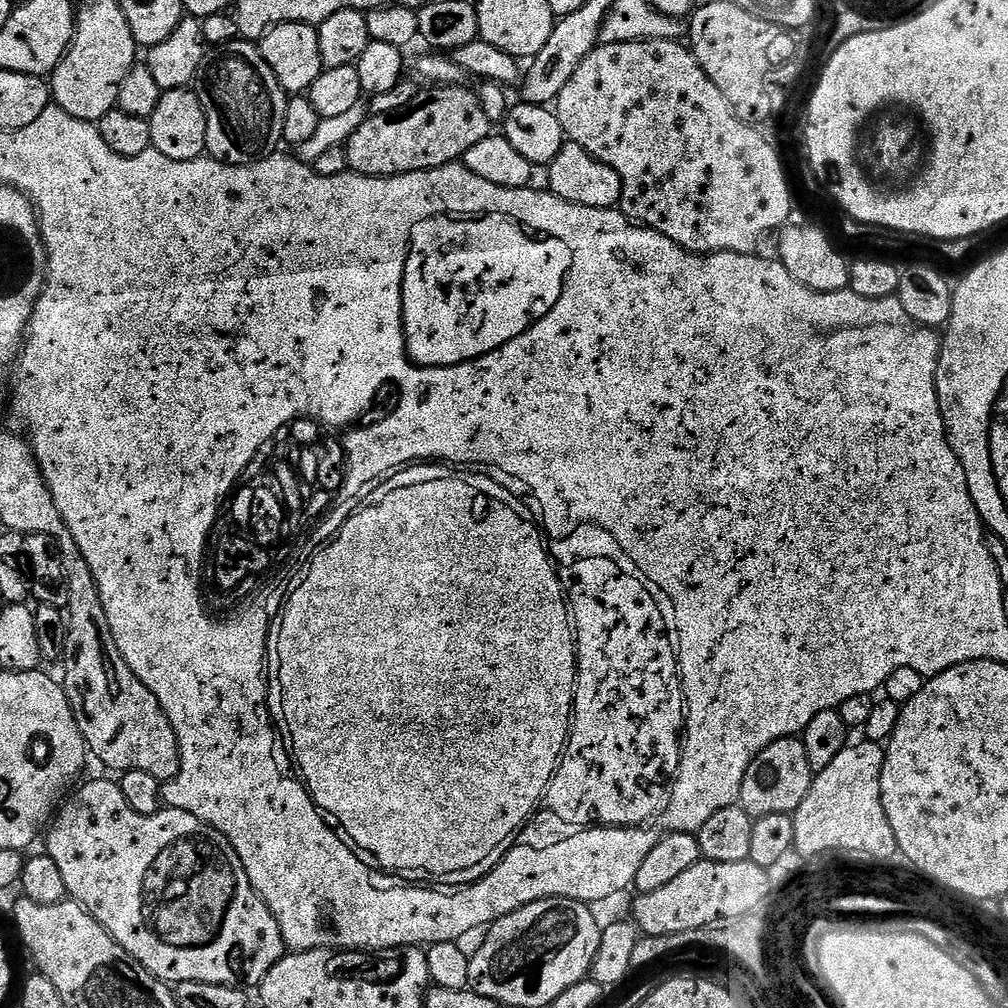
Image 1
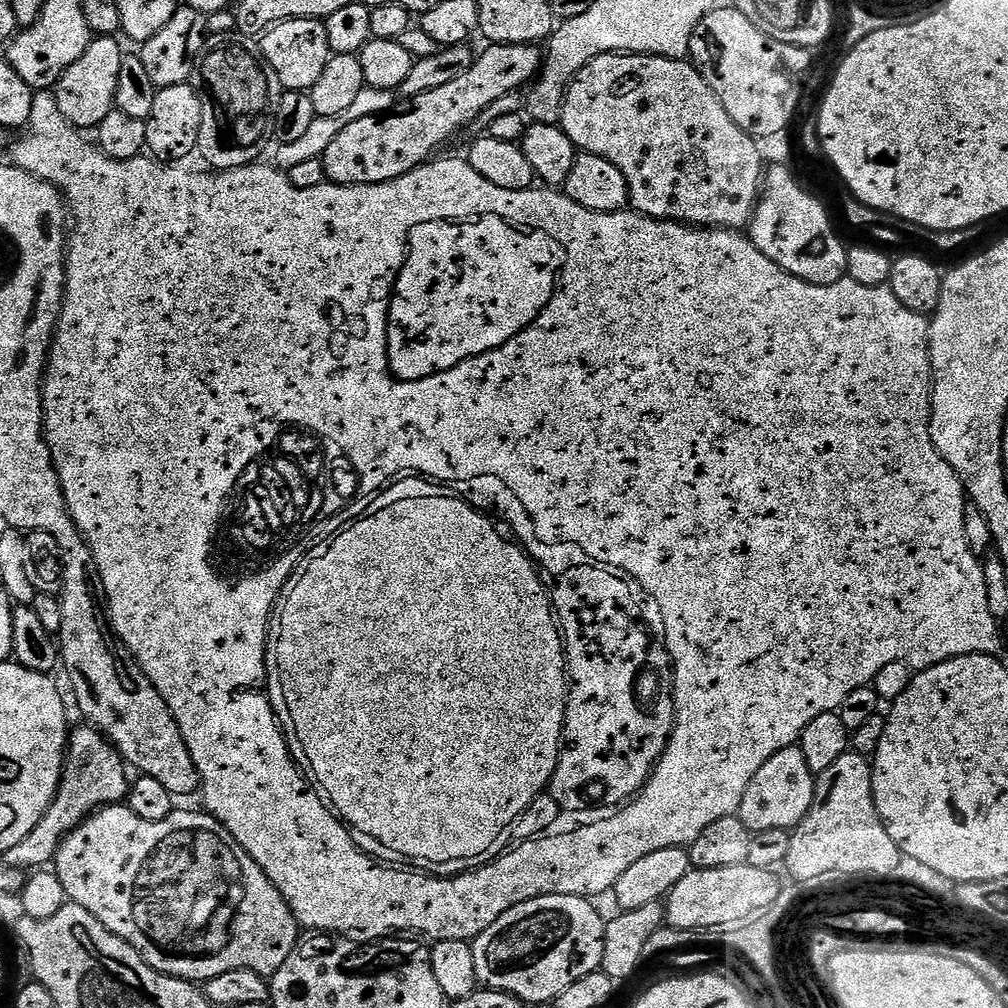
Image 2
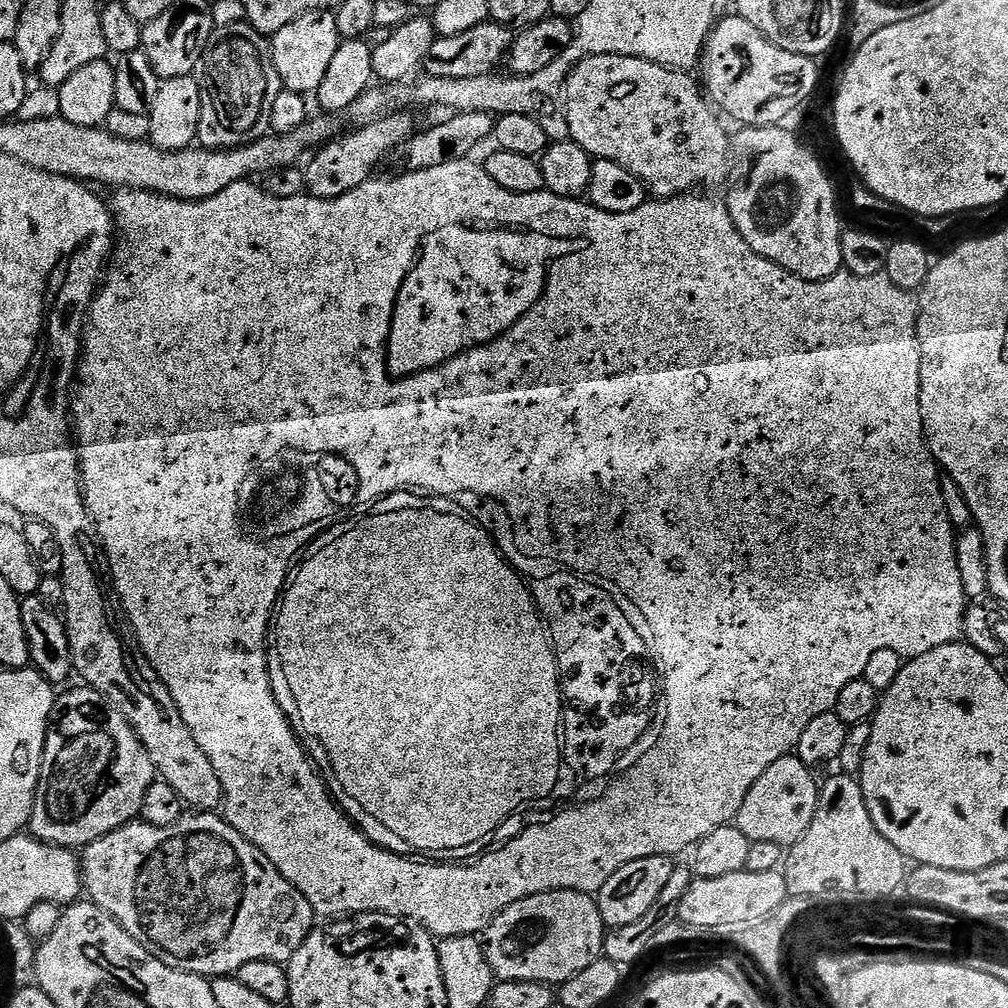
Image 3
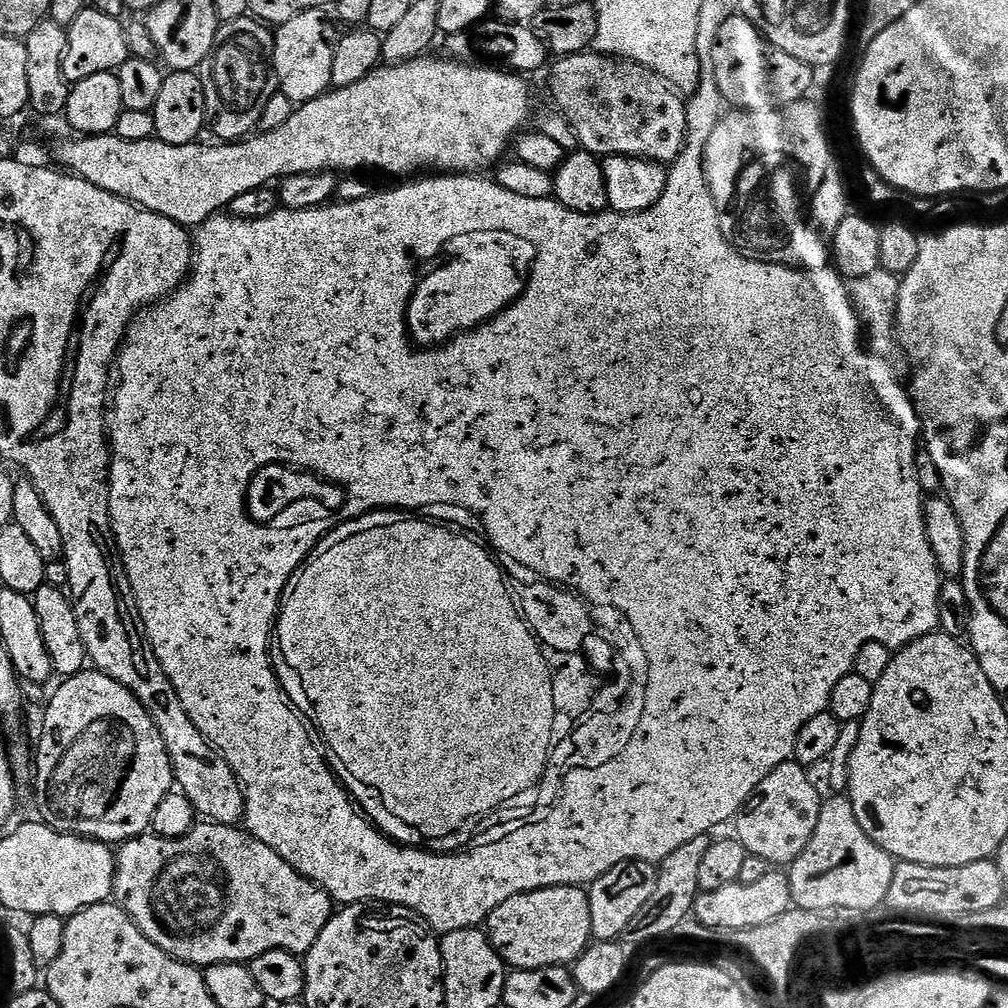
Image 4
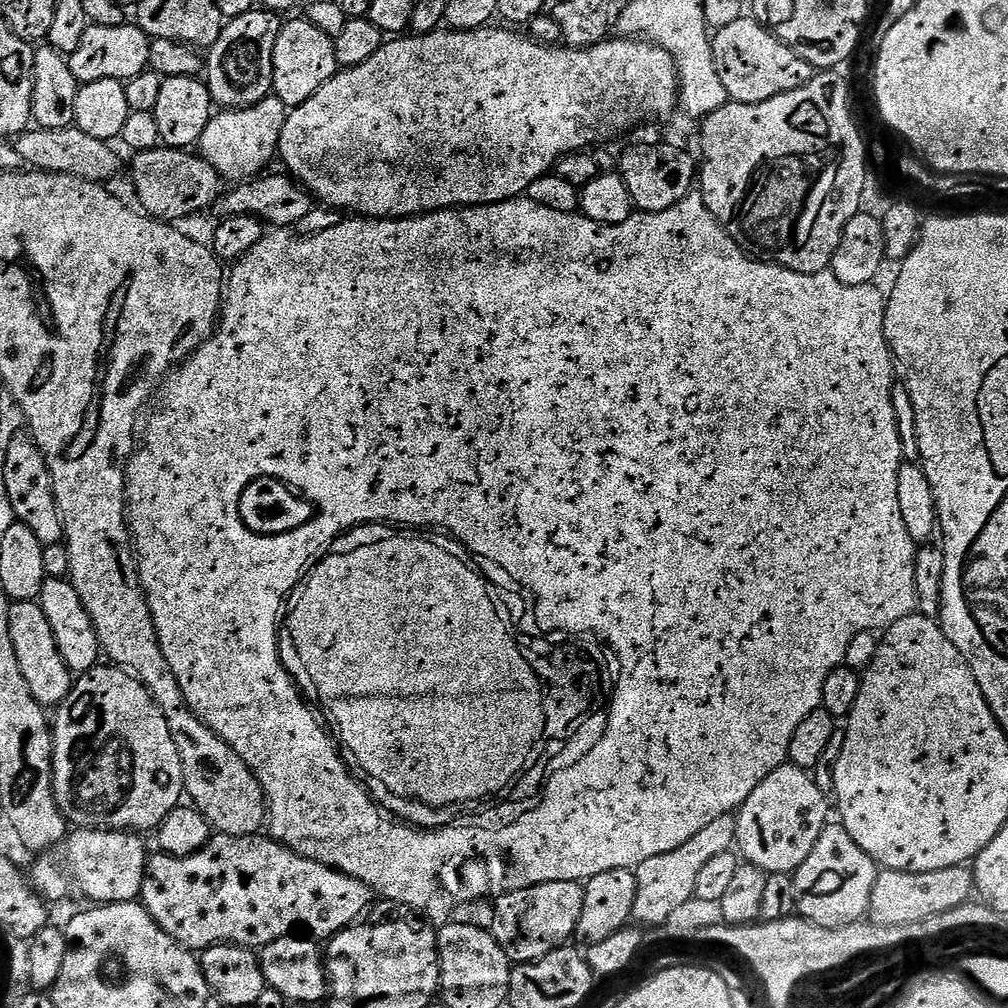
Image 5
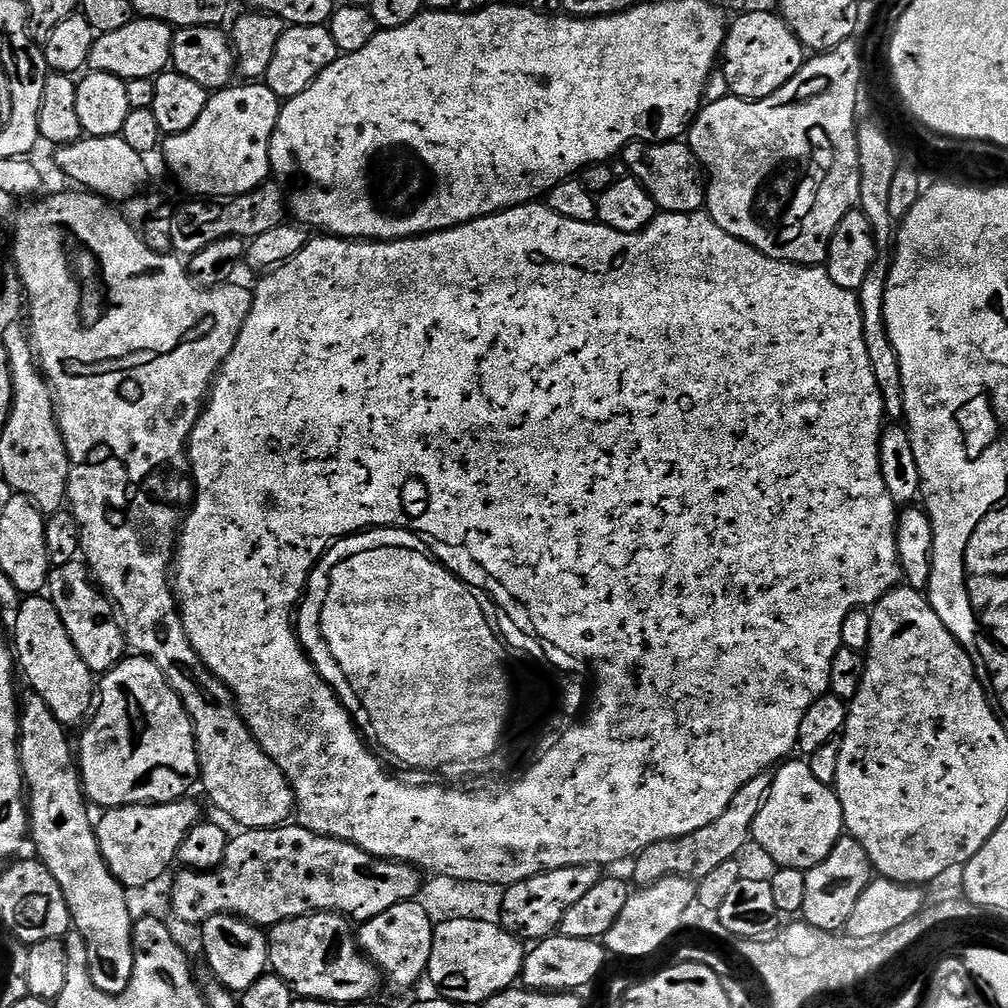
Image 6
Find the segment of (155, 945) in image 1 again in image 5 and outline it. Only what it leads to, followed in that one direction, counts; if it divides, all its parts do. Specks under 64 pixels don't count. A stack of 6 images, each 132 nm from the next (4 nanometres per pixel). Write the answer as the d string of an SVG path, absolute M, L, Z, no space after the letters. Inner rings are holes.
M216 834L209 840L206 847L189 856L153 855L148 861L148 869L144 872L144 881L140 887L138 900L139 903L144 905L144 909L154 918L154 922L158 922L158 926L162 926L162 930L166 930L166 934L170 934L170 938L177 940L184 948L203 950L212 948L216 944L238 944L243 948L259 950L270 942L274 942L283 936L291 936L293 933L307 934L312 938L321 938L320 936L331 938L336 933L341 932L346 926L356 923L368 911L373 903L374 893L372 889L368 888L358 878L354 878L345 872L340 872L337 868L326 866L322 862L314 862L310 858L300 856L292 848L280 844L267 835L225 836L223 834Z

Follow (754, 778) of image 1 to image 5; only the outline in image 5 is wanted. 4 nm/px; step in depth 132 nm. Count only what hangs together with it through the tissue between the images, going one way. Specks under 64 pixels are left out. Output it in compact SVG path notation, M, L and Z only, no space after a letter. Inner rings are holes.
M785 762L774 774L770 774L758 786L754 794L735 813L736 843L739 855L749 864L766 873L795 873L810 858L814 842L829 823L829 797L820 789L811 771Z

